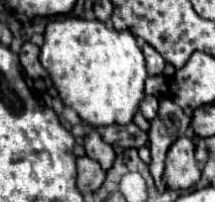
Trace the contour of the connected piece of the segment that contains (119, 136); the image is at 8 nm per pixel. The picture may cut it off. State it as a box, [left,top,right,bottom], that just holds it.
[101,123,148,149]

